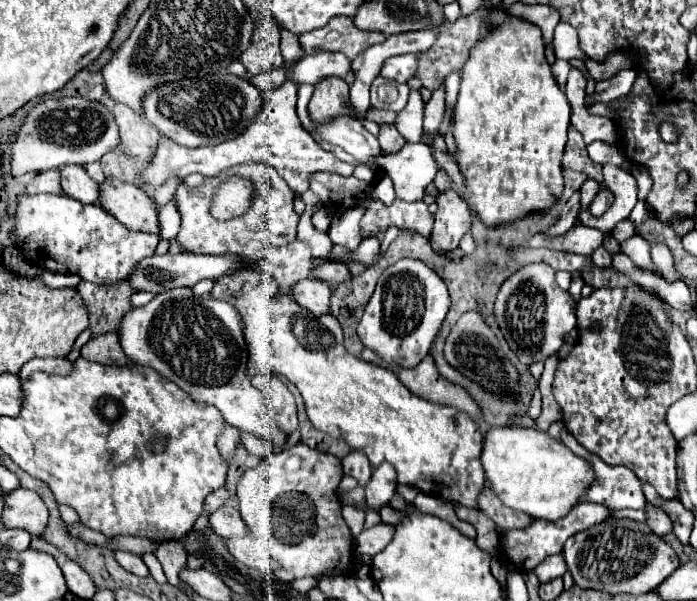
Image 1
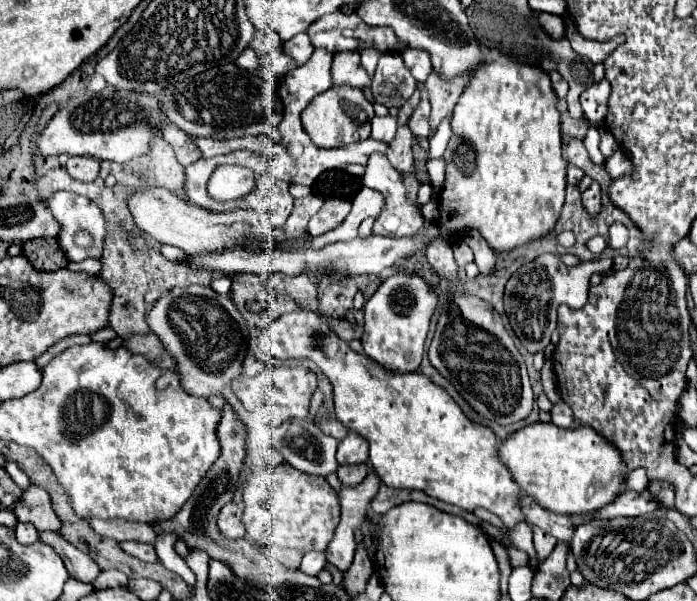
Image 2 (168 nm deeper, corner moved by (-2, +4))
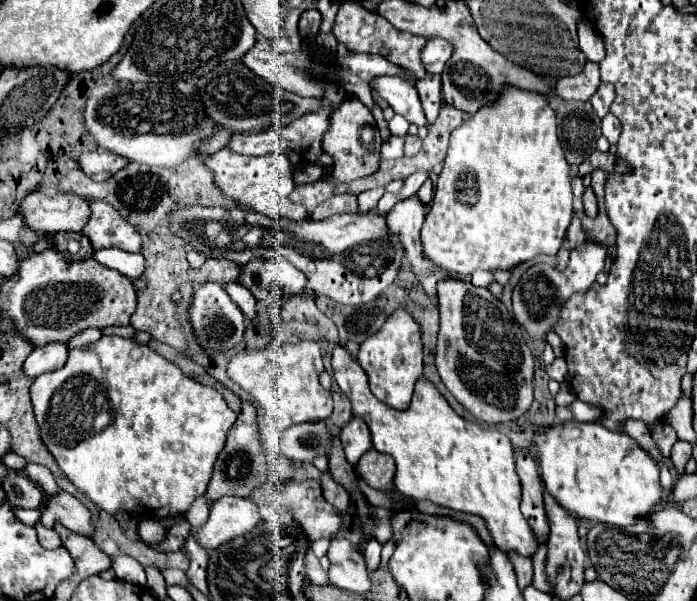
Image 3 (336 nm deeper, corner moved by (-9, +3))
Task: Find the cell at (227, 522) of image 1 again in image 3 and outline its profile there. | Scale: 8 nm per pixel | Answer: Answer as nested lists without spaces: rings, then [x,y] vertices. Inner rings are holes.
[[[221,497],[211,505],[209,519],[205,529],[199,531],[199,539],[207,549],[217,549],[239,535],[251,533],[259,521],[259,509],[247,497]]]

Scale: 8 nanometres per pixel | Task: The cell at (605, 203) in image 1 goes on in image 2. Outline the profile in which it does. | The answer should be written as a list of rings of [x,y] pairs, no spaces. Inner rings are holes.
[[[592,182],[586,188],[586,192],[582,194],[582,206],[590,216],[600,212],[600,186],[598,186],[598,182]]]

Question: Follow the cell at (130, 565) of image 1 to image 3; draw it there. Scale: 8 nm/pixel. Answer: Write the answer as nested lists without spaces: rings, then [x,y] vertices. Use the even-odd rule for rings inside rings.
[[[145,519],[145,521],[139,523],[137,533],[139,533],[139,537],[141,537],[141,541],[145,545],[155,547],[155,545],[159,545],[165,539],[165,533],[167,531],[163,529],[163,525],[157,519]]]

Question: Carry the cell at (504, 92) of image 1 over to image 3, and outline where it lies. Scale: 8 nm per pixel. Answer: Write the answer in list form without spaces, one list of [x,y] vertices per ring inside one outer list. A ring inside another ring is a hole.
[[[505,85],[493,103],[469,115],[451,133],[445,167],[421,229],[423,257],[449,275],[471,275],[475,269],[511,269],[541,253],[555,255],[573,217],[571,201],[569,163],[557,137],[555,111],[543,93]]]

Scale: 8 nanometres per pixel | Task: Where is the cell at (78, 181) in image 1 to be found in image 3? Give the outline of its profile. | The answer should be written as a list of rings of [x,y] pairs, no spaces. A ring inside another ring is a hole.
[[[91,151],[91,153],[83,153],[81,155],[81,169],[87,177],[91,177],[93,181],[107,181],[111,175],[115,175],[119,169],[123,169],[129,161],[121,159],[119,155],[113,155],[111,151]]]

